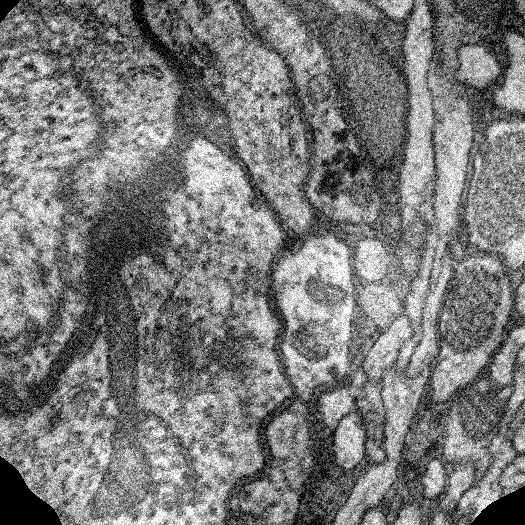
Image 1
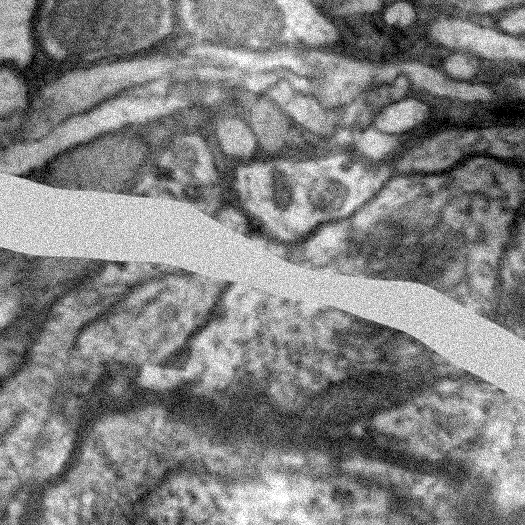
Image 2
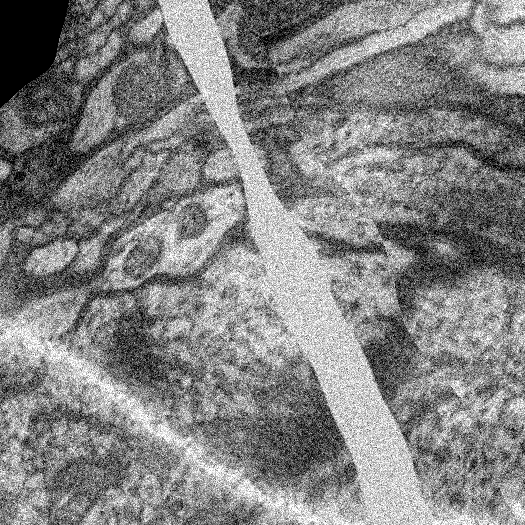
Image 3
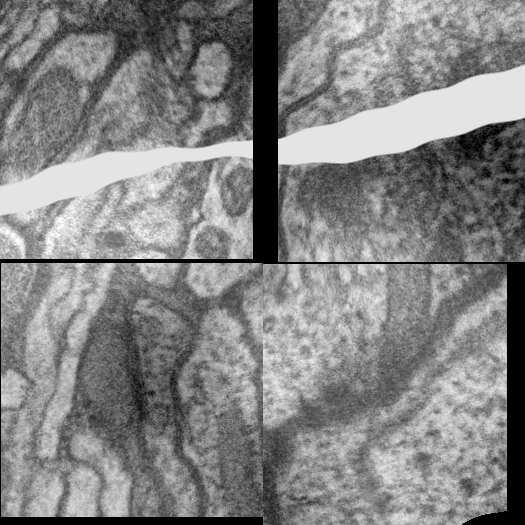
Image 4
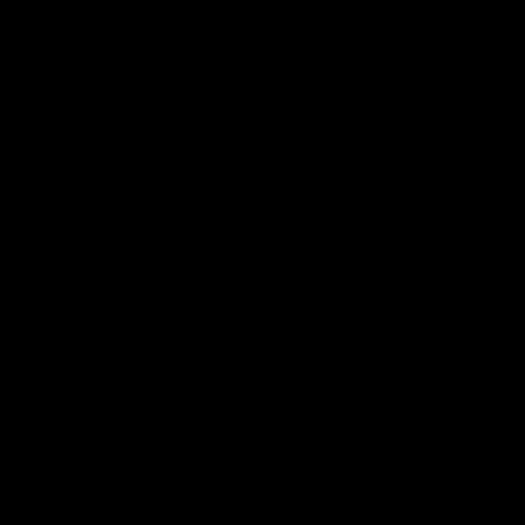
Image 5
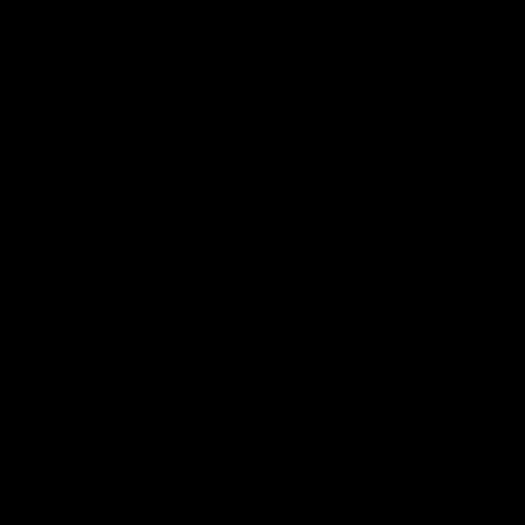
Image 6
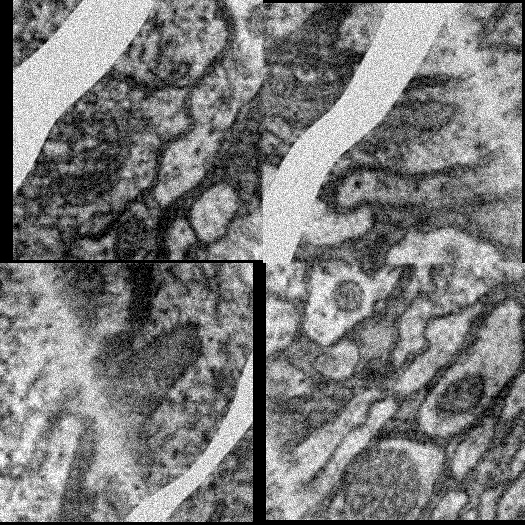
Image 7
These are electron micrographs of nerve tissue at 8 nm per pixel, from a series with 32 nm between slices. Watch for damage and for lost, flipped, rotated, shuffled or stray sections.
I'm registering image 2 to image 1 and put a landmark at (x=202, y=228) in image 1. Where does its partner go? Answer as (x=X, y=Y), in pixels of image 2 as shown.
(x=266, y=350)

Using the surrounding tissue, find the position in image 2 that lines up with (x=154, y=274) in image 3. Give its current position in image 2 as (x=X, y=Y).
(x=322, y=219)

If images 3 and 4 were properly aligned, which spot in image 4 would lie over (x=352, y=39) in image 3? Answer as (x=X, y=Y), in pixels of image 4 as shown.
(x=59, y=341)

